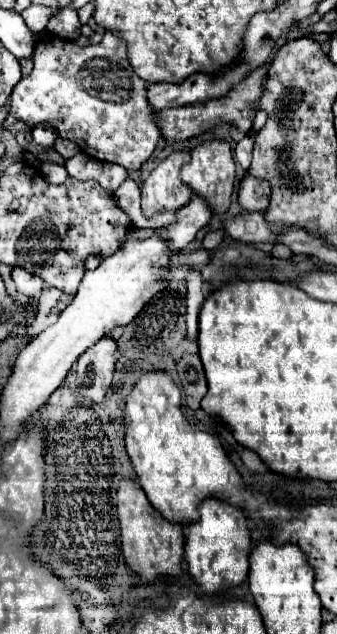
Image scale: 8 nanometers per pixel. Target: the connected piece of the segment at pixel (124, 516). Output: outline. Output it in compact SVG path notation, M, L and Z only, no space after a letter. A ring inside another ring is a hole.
M123 478L117 490L117 516L121 528L121 544L125 562L141 574L143 582L153 582L159 576L177 576L181 574L183 558L183 526L177 522L165 520L147 500L139 482Z

